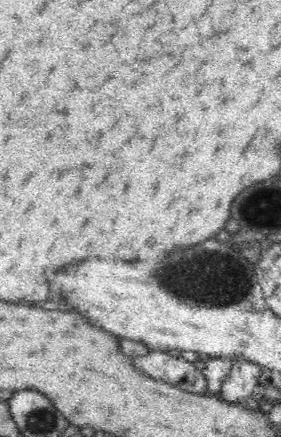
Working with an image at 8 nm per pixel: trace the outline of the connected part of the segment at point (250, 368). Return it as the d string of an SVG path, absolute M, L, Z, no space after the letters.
M235 359L229 375L225 377L220 385L217 397L227 403L240 404L251 396L253 390L258 386L258 379L262 367L251 363L246 359Z

